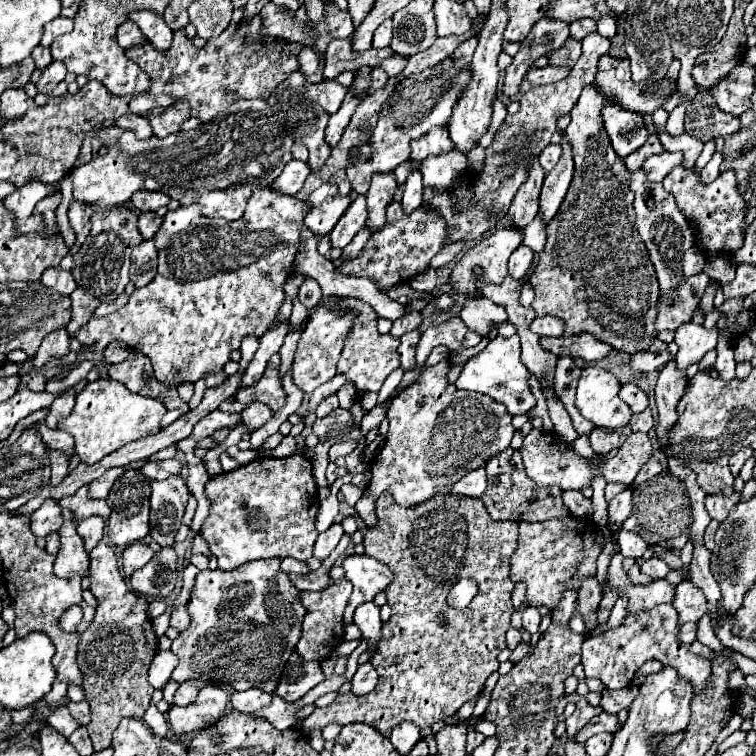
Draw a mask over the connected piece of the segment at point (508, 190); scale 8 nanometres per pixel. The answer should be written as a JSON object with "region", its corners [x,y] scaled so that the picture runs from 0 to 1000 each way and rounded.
{"region":[[[779,44],[769,57],[771,57],[771,73],[763,81],[763,86],[755,91],[750,104],[729,112],[702,115],[697,123],[692,123],[692,128],[687,131],[687,139],[689,139],[687,147],[679,155],[673,152],[668,157],[668,163],[655,176],[652,189],[642,197],[642,218],[636,229],[628,229],[623,237],[626,261],[610,279],[602,279],[602,266],[594,250],[578,253],[578,250],[562,247],[560,253],[562,274],[570,279],[578,279],[591,292],[591,324],[604,319],[615,319],[615,321],[631,319],[668,290],[676,274],[679,258],[687,253],[687,245],[697,237],[702,213],[726,192],[729,179],[737,173],[737,165],[734,165],[737,152],[753,149],[761,142],[771,115],[787,110],[792,75],[803,73],[808,62],[806,52],[795,49],[792,44]]]}

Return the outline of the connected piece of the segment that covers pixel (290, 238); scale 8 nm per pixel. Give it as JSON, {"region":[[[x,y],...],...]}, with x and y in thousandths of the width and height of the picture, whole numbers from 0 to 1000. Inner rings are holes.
{"region":[[[353,247],[337,250],[327,266],[324,284],[313,292],[269,287],[263,271],[224,279],[202,316],[210,329],[205,369],[194,380],[179,382],[171,401],[157,411],[134,422],[120,422],[104,435],[99,448],[118,464],[136,464],[147,451],[163,451],[168,459],[192,467],[202,480],[208,504],[226,512],[258,507],[269,496],[290,493],[303,478],[303,467],[319,459],[321,446],[345,446],[366,419],[377,398],[374,377],[388,364],[388,345],[396,332],[396,311],[406,276],[411,276],[411,269],[393,266],[385,258],[372,258]]]}

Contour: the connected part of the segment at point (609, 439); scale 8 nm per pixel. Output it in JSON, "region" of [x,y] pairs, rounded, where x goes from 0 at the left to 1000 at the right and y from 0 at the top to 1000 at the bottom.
{"region":[[[784,567],[784,573],[779,575],[779,581],[782,581],[782,589],[784,589],[784,594],[790,597],[790,599],[798,599],[798,602],[803,602],[803,599],[808,599],[811,594],[816,594],[819,591],[819,573],[816,570],[800,570],[800,567]]]}

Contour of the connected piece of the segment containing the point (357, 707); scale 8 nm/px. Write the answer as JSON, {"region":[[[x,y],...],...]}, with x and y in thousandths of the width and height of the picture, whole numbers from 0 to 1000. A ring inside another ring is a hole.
{"region":[[[511,651],[499,660],[499,697],[483,702],[483,731],[515,747],[522,758],[520,771],[512,776],[512,798],[520,806],[515,824],[507,827],[507,843],[499,851],[496,864],[491,866],[491,880],[501,890],[499,909],[485,919],[456,917],[448,919],[435,935],[417,938],[406,951],[401,951],[401,967],[411,967],[417,962],[430,962],[435,956],[485,956],[504,967],[504,972],[515,975],[520,962],[530,954],[544,954],[552,962],[570,962],[578,954],[586,954],[604,943],[604,938],[634,919],[644,896],[657,888],[660,874],[657,866],[668,858],[668,837],[676,827],[676,782],[679,769],[673,766],[673,737],[684,721],[684,697],[681,689],[652,689],[642,676],[636,660],[586,655],[575,657],[575,663],[562,663],[552,671],[530,671]],[[612,763],[628,766],[634,774],[634,784],[626,790],[620,803],[599,806],[591,800],[594,779]],[[589,811],[594,827],[586,829],[581,813]]]}

